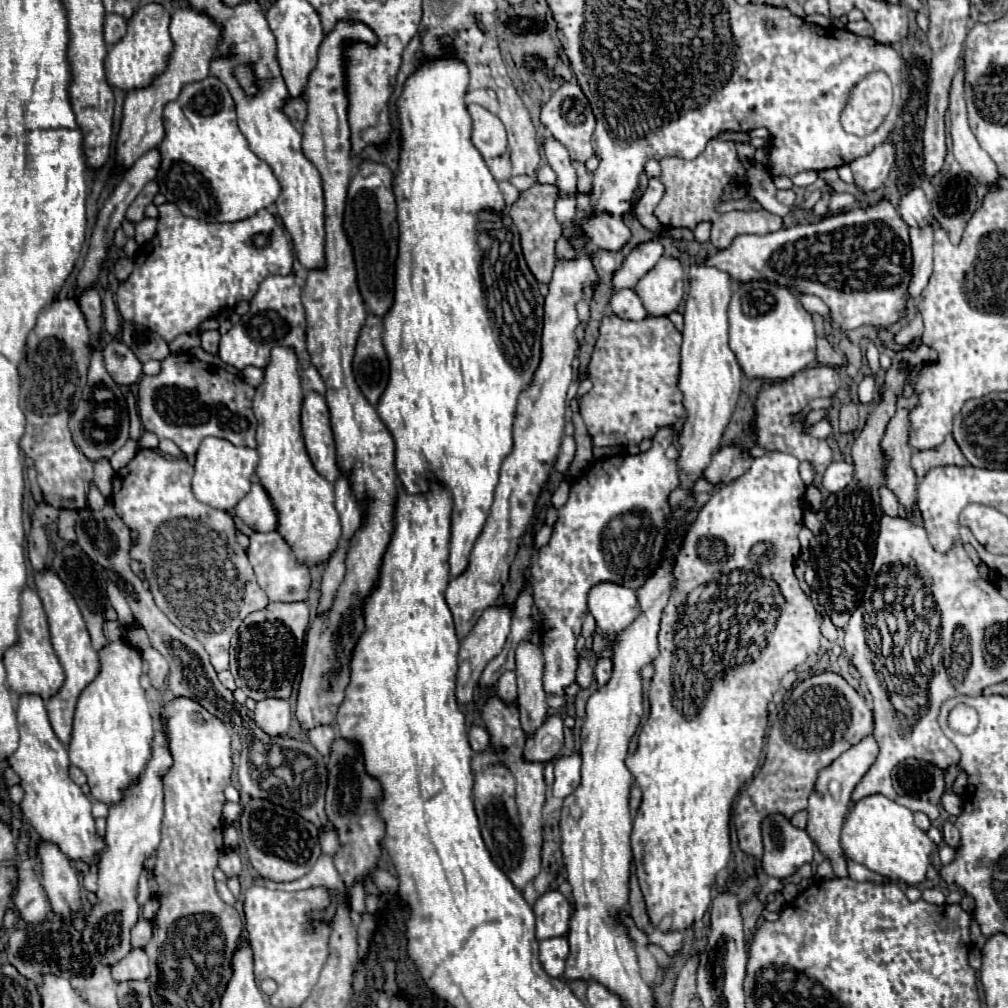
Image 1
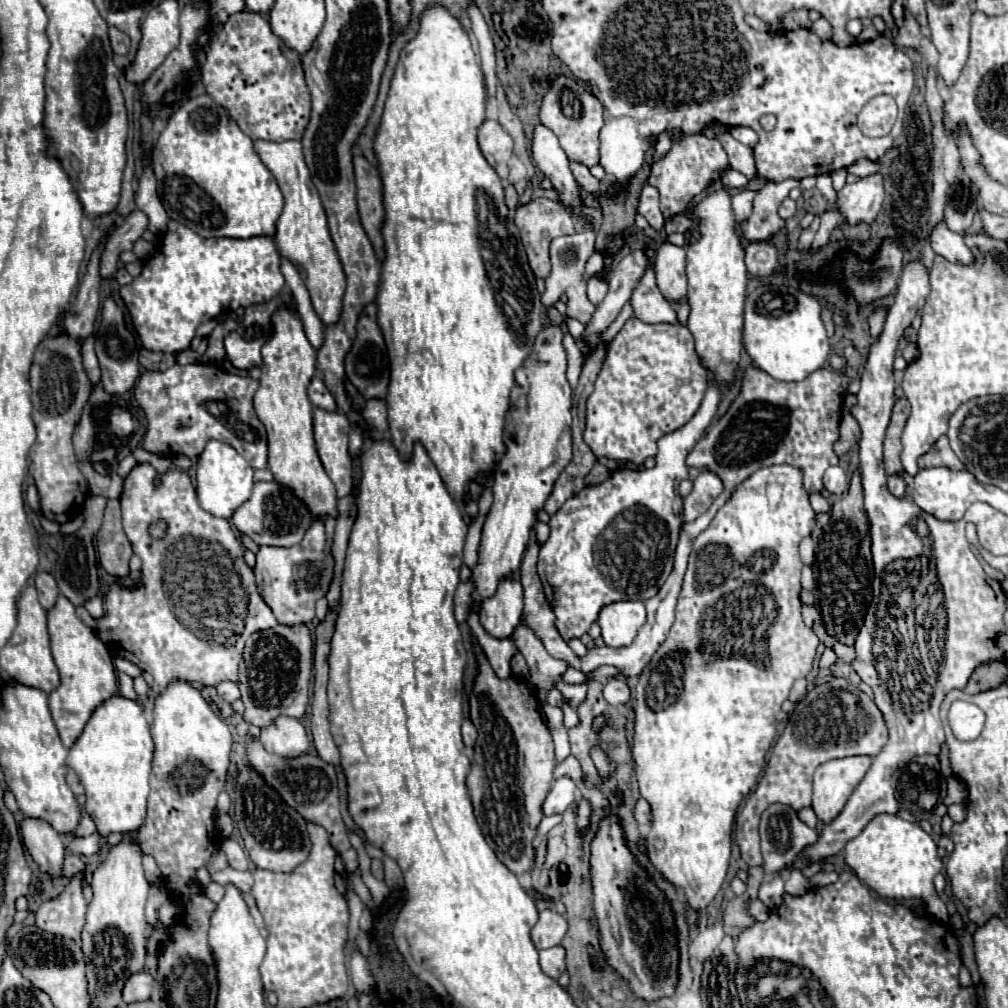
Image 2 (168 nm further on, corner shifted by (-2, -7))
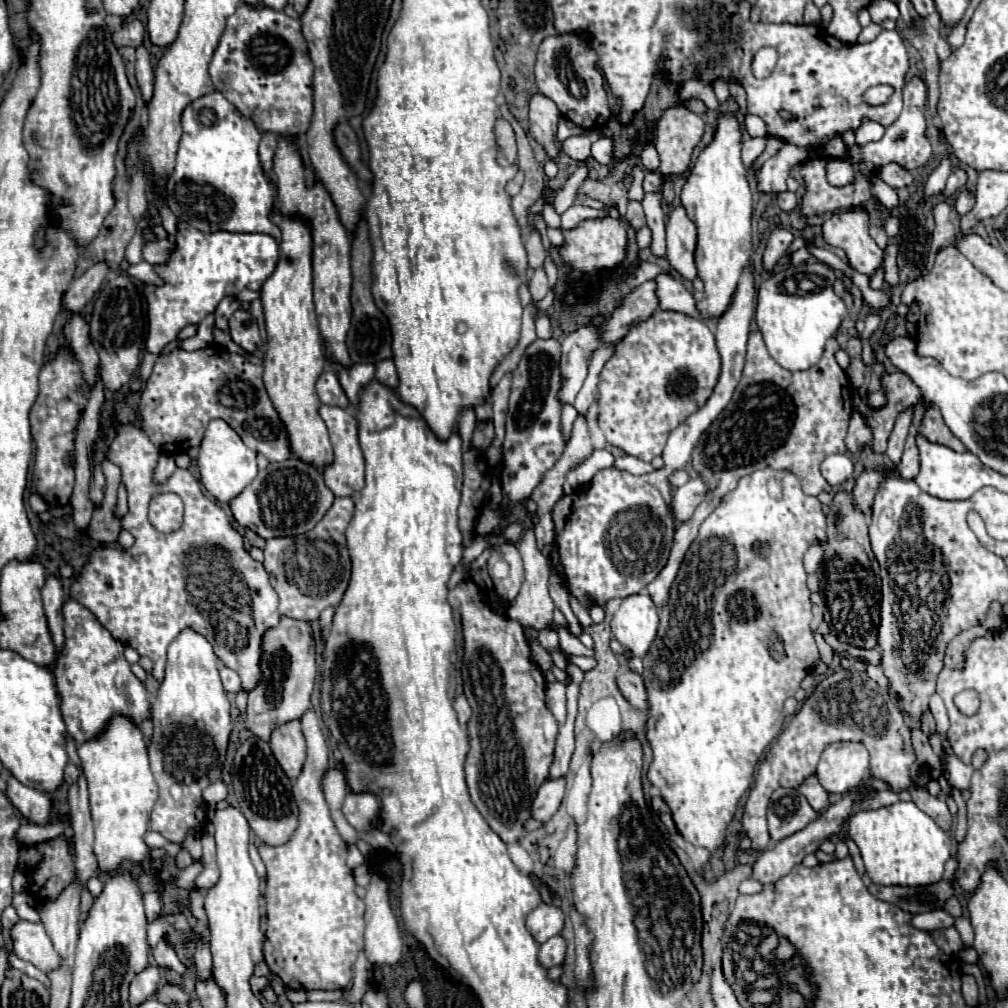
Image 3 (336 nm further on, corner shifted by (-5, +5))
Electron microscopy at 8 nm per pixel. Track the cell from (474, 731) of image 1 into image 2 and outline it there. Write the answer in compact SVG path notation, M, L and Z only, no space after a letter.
M465 719L465 723L463 723L463 741L465 741L467 749L473 749L475 741L477 741L477 729L473 727L473 723L469 719Z

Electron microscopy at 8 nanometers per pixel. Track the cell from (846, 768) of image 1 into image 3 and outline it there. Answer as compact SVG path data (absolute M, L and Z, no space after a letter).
M832 743L824 749L818 771L828 793L848 793L868 775L868 751L860 743Z

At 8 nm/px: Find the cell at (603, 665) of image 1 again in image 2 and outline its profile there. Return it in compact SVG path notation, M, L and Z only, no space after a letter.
M609 679L605 683L605 689L603 689L603 697L609 705L613 707L621 707L629 701L629 687L623 679Z

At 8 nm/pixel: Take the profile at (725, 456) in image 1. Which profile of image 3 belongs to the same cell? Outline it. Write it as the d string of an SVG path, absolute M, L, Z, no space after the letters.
M700 477L690 479L686 485L678 487L674 497L672 497L672 515L676 523L688 521L694 513L694 509L698 507L698 503L704 499L706 495L706 485Z

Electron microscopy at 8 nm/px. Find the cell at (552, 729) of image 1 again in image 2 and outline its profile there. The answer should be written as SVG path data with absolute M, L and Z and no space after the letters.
M587 673L587 675L585 675L585 681L579 683L579 685L571 685L571 683L559 681L559 683L557 683L557 689L563 693L565 701L567 701L573 709L577 709L577 707L585 701L585 697L587 697L587 685L589 685L591 679L595 679L593 673Z

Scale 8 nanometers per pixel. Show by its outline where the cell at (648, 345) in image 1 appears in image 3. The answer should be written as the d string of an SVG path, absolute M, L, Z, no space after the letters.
M658 311L634 325L600 373L598 425L606 441L650 463L662 455L668 435L706 405L718 373L720 353L712 329L702 319Z

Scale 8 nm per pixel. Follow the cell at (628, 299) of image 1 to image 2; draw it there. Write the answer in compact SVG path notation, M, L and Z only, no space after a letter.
M653 267L643 275L637 289L633 291L631 299L633 317L637 317L643 323L675 323L675 309L673 305L663 299L655 285L655 273Z

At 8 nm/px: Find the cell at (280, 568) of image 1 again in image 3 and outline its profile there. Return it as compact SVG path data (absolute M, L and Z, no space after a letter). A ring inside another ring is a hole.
M336 497L334 505L328 509L322 521L310 533L306 533L300 545L302 549L300 555L298 555L298 539L294 537L274 537L266 541L264 569L270 575L270 585L278 593L280 615L310 623L318 619L318 615L326 607L336 607L342 601L342 595L350 581L350 555L344 531L352 519L352 513L354 513L352 497ZM332 537L334 537L334 567L330 559Z

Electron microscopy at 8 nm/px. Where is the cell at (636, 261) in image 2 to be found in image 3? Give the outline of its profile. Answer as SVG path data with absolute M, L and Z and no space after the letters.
M594 325L582 327L572 335L566 335L562 341L562 357L560 357L560 373L562 373L562 389L558 391L558 399L566 405L574 403L586 375L588 375L588 357L598 349L598 335Z

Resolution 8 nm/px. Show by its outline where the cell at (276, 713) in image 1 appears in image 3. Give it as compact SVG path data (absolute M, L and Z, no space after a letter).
M300 721L278 725L270 739L270 749L282 767L282 771L294 781L306 761L306 741L300 729Z

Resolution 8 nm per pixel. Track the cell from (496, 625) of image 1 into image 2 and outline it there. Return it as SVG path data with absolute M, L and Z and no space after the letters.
M517 579L499 583L497 593L483 601L479 621L483 629L497 639L507 639L519 625L523 611L523 587Z

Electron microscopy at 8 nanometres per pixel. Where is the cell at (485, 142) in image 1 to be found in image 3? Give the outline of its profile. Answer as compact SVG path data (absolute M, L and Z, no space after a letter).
M506 119L496 121L496 143L498 143L498 163L510 165L516 161L516 139L510 123Z

